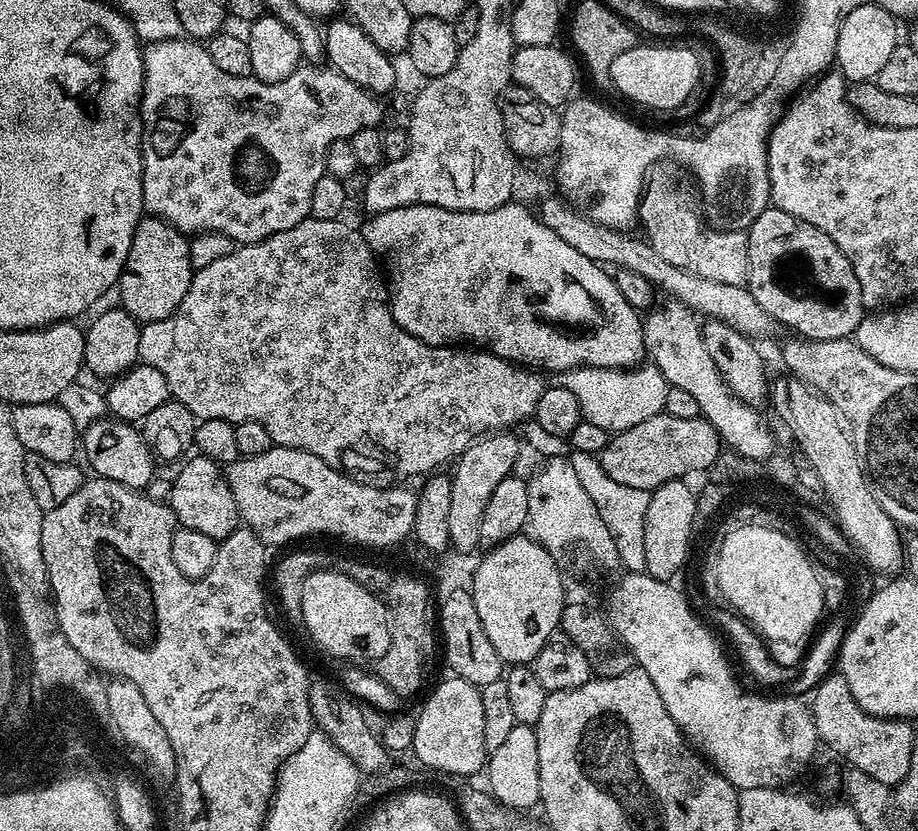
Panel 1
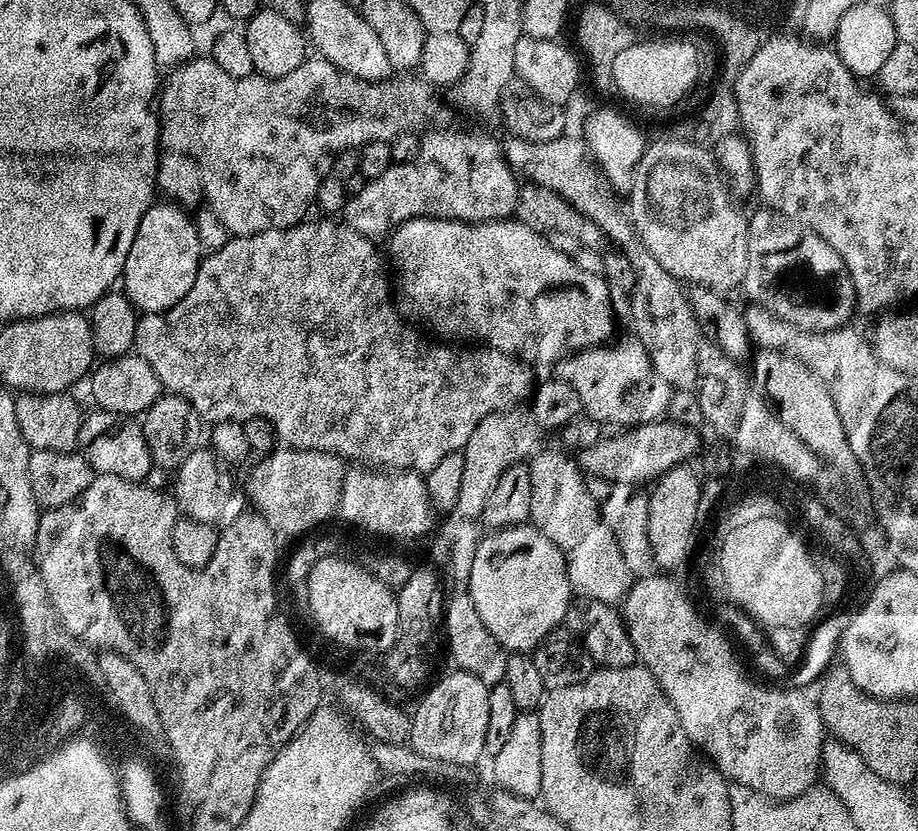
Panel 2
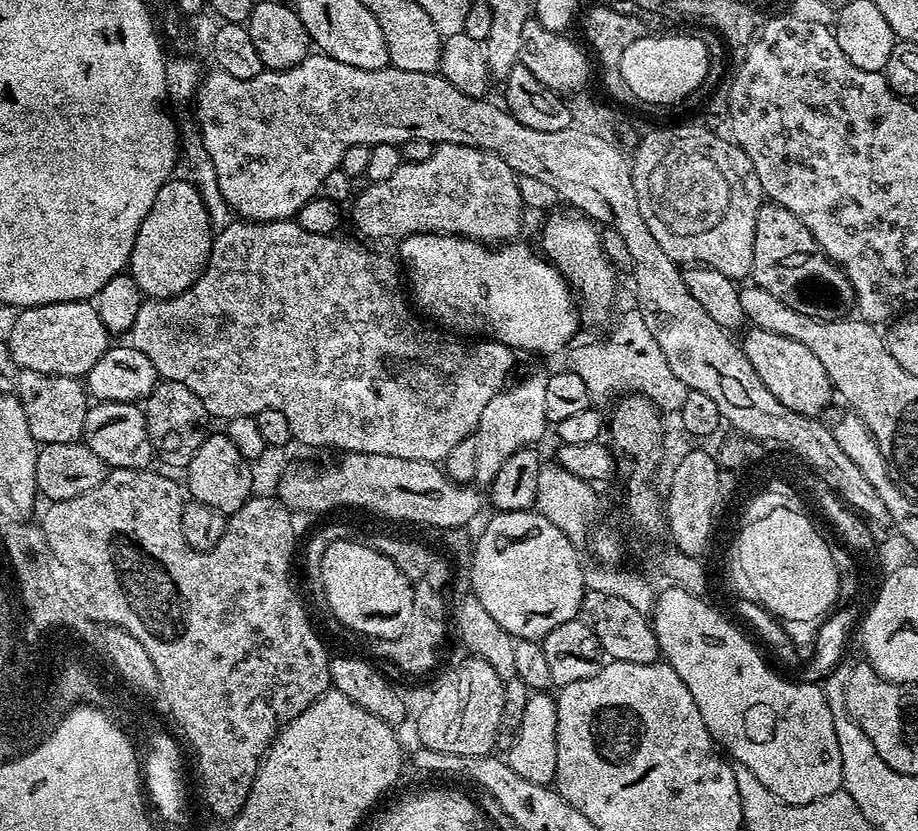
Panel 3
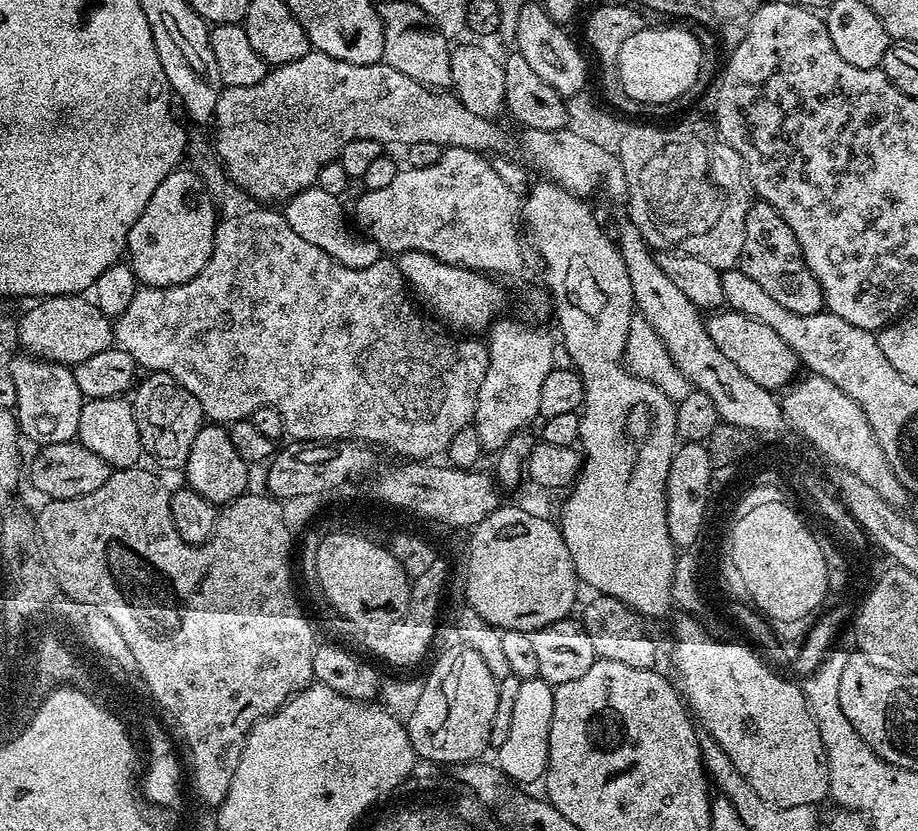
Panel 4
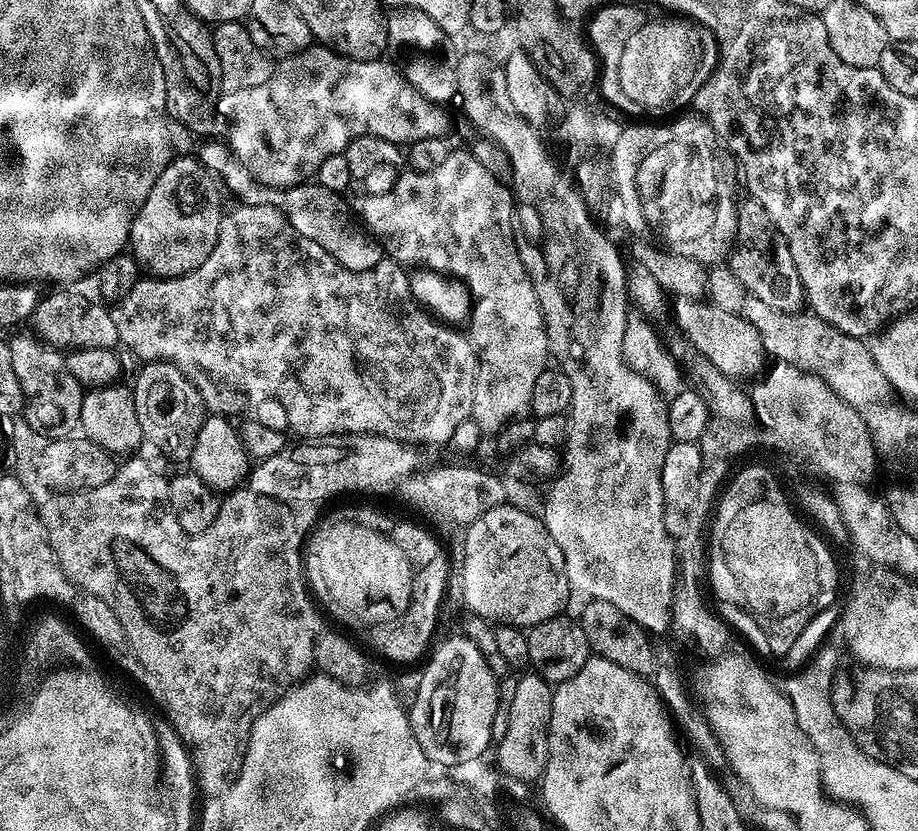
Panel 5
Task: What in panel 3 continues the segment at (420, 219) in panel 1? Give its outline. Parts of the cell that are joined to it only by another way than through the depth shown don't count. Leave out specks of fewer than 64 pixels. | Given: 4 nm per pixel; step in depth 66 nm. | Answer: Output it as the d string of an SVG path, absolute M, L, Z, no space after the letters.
M413 232L412 235L403 237L399 241L399 263L402 265L414 304L416 299L415 307L420 307L430 319L437 320L441 329L449 328L444 329L449 333L459 334L464 338L491 337L517 353L549 354L568 348L573 343L572 335L580 324L579 318L576 317L578 304L568 281L535 247L532 249L524 244L510 243L485 246L462 235L442 232Z

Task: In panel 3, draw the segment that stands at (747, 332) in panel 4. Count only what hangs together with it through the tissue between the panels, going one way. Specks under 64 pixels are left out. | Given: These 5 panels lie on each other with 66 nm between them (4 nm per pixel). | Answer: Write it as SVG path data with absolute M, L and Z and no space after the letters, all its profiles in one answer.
M755 327L749 331L745 334L744 341L742 341L745 356L749 359L755 374L772 398L776 399L788 412L807 417L819 417L821 415L820 411L827 406L828 399L833 399L834 396L832 383L828 380L826 370L822 370L822 362L818 362L816 355L799 338L793 338L791 335L782 337L780 334L768 333L764 329Z

